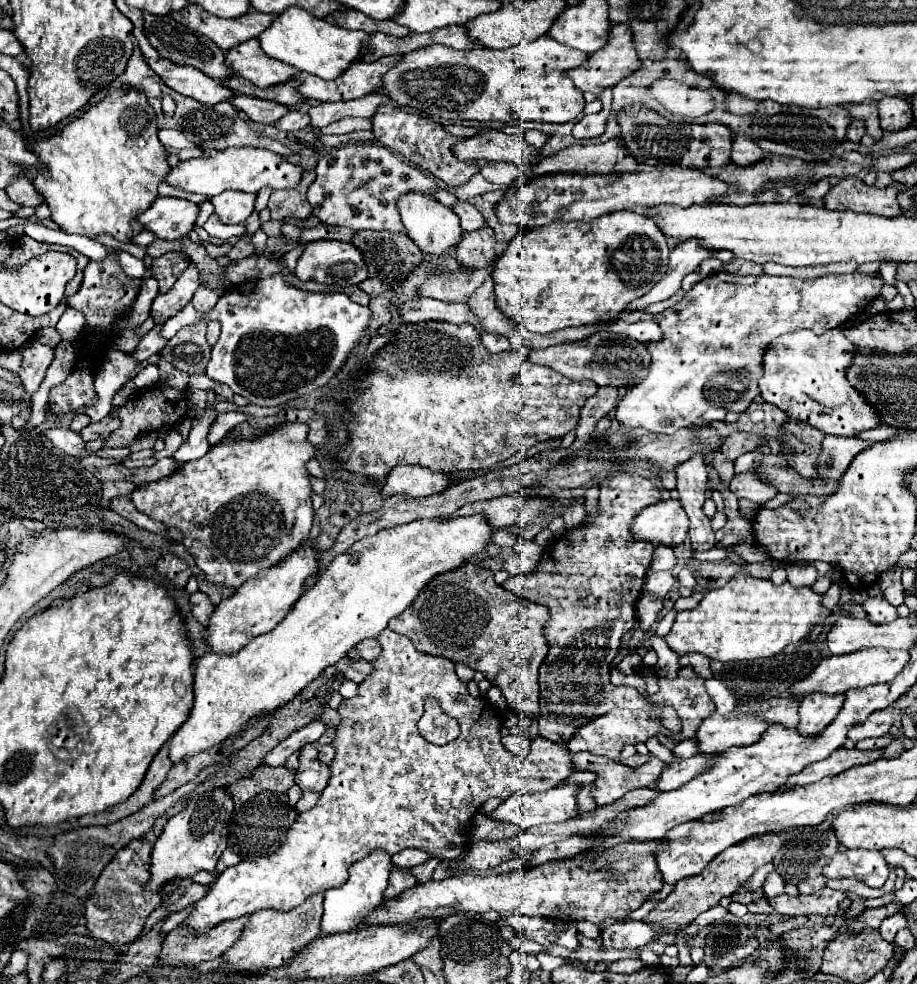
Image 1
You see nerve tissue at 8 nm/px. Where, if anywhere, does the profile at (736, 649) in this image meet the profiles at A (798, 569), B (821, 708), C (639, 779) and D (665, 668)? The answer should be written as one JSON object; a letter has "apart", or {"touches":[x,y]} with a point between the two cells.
{"A":{"touches":[796,586]},"B":"apart","C":"apart","D":{"touches":[670,648]}}

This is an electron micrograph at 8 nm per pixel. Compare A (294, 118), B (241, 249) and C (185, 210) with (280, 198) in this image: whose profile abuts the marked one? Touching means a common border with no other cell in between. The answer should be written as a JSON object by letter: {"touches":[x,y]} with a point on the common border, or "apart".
{"A":"apart","B":"apart","C":"apart"}

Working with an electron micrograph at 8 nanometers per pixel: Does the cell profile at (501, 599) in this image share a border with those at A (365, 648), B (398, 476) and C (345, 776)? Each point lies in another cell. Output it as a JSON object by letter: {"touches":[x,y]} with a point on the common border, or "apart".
{"A":"apart","B":"apart","C":{"touches":[420,650]}}

